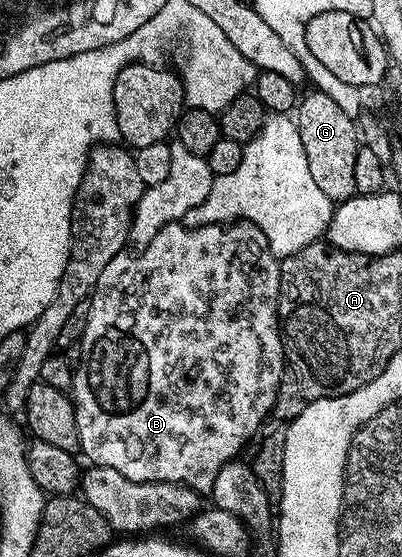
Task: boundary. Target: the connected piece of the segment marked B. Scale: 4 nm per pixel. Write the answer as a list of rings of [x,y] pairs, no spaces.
[[[183,223],[167,225],[150,239],[150,243],[143,246],[131,257],[128,251],[122,251],[110,263],[106,263],[106,271],[98,279],[95,290],[90,298],[88,309],[88,322],[84,325],[84,342],[81,343],[79,352],[82,354],[82,364],[79,366],[76,378],[70,390],[72,404],[76,407],[76,422],[78,423],[78,439],[80,440],[79,452],[85,453],[89,457],[93,466],[101,465],[110,467],[118,471],[118,475],[126,475],[126,479],[134,479],[138,483],[174,483],[175,485],[185,485],[198,494],[211,494],[214,487],[214,479],[218,479],[218,471],[226,467],[226,463],[237,460],[241,456],[244,444],[255,435],[260,429],[260,424],[264,421],[264,416],[272,409],[272,404],[276,401],[276,392],[280,389],[280,376],[286,373],[286,358],[284,356],[284,342],[280,336],[280,317],[276,314],[276,304],[280,298],[280,261],[272,256],[272,250],[268,248],[264,233],[261,229],[251,223],[225,223],[222,225],[202,225],[199,227],[189,227]]]

